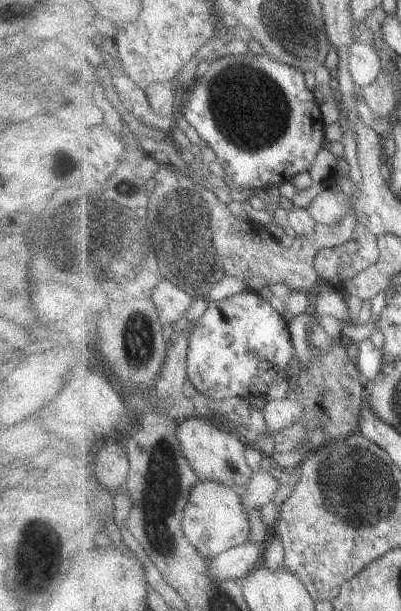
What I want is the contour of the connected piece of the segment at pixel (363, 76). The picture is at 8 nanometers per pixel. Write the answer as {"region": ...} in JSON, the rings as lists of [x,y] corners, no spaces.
{"region":[[[355,42],[351,46],[349,66],[355,83],[365,88],[384,72],[384,59],[371,43]]]}

